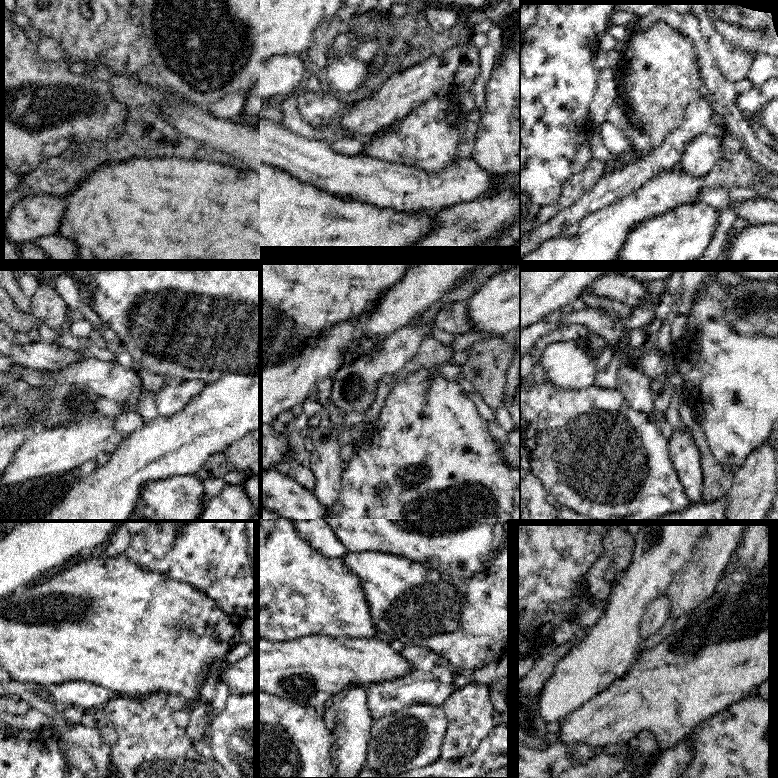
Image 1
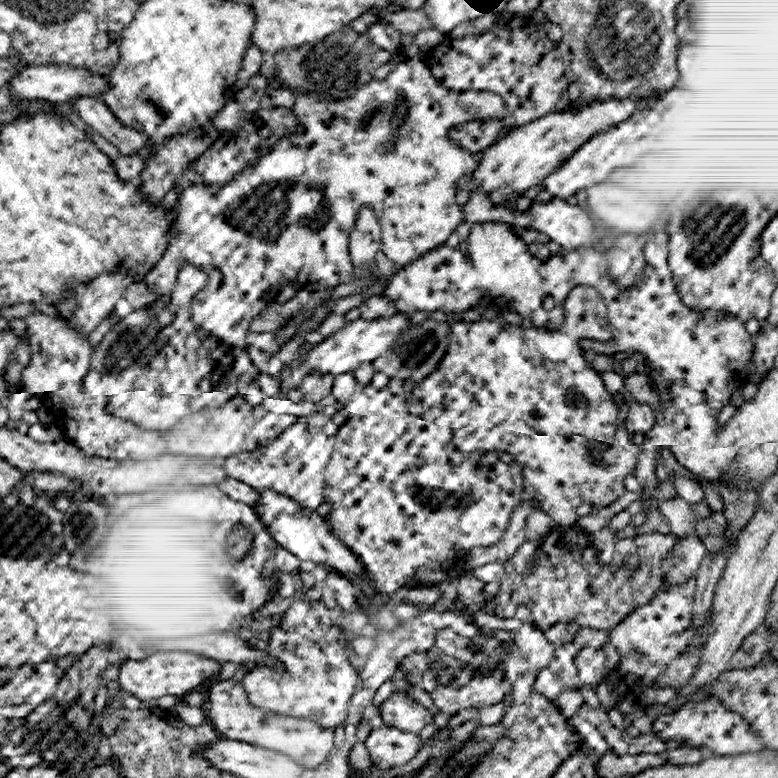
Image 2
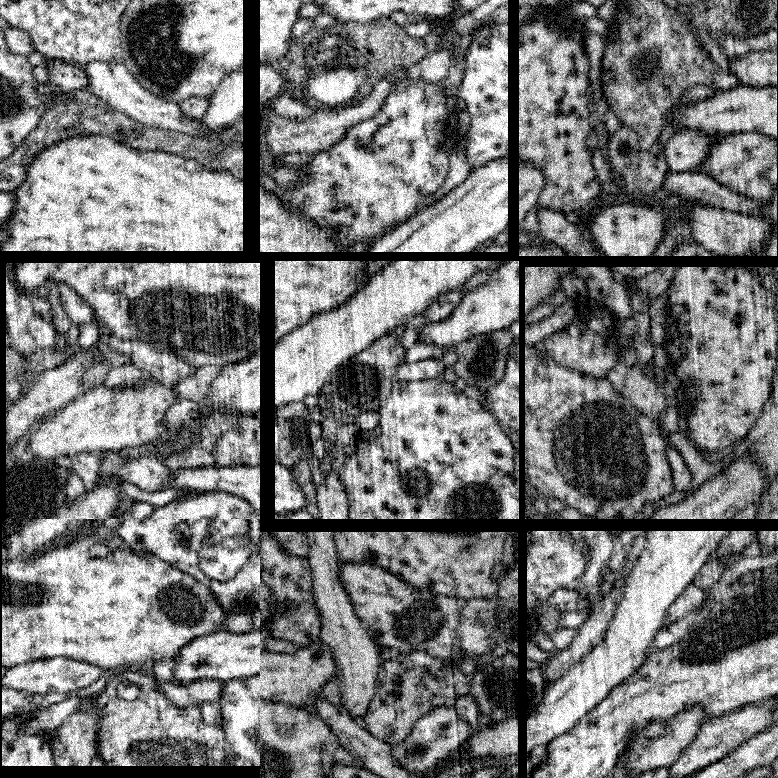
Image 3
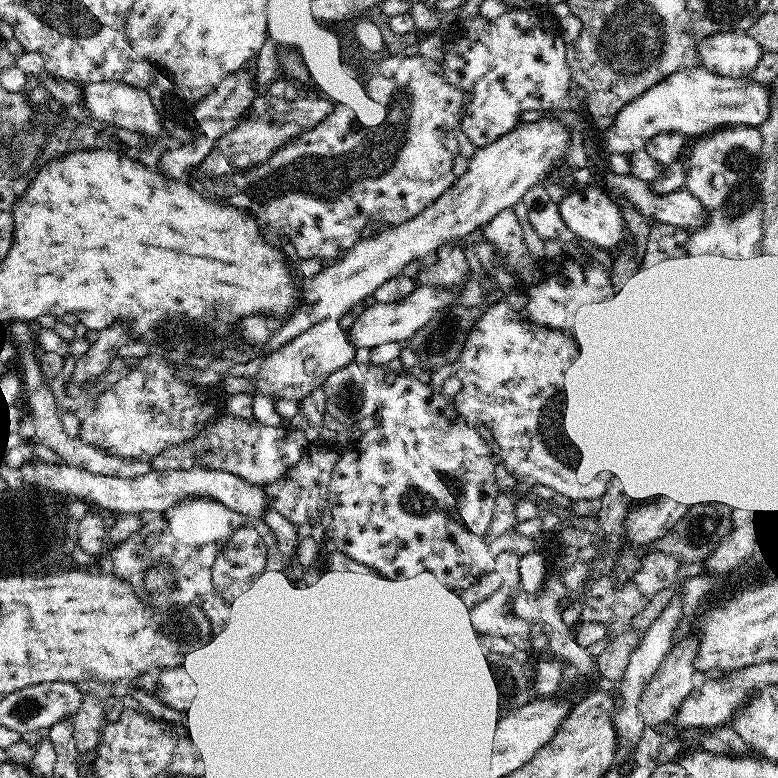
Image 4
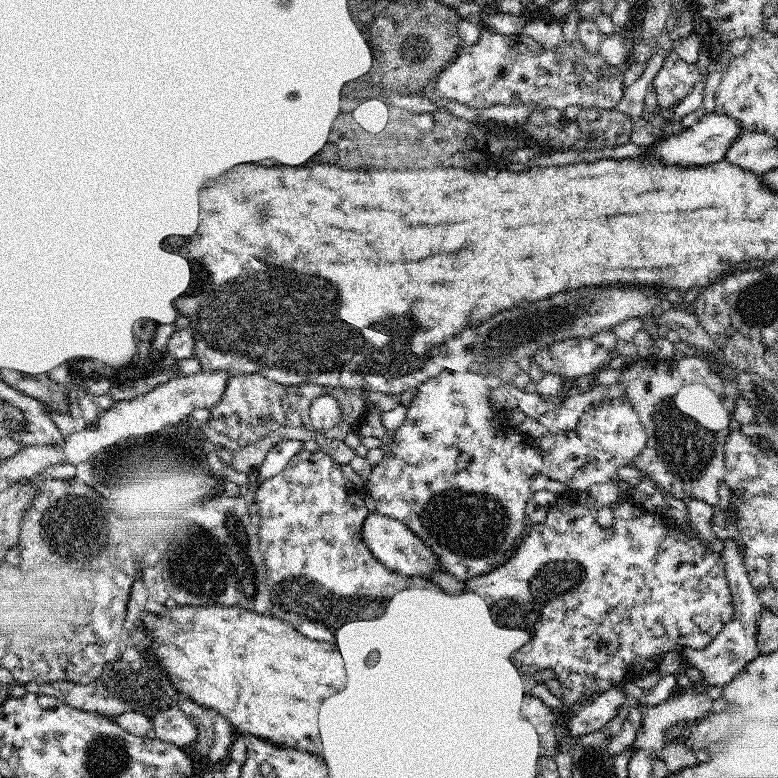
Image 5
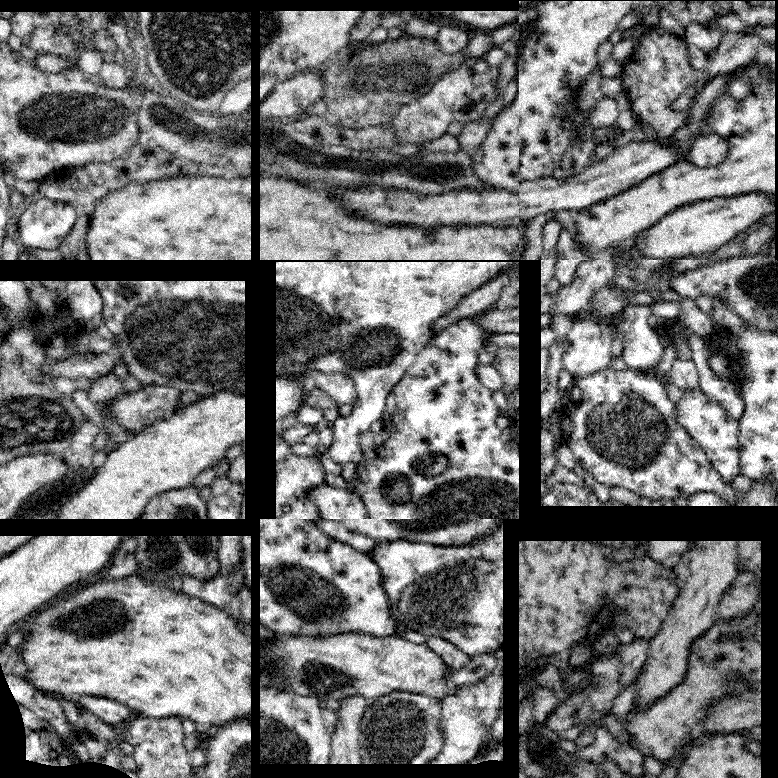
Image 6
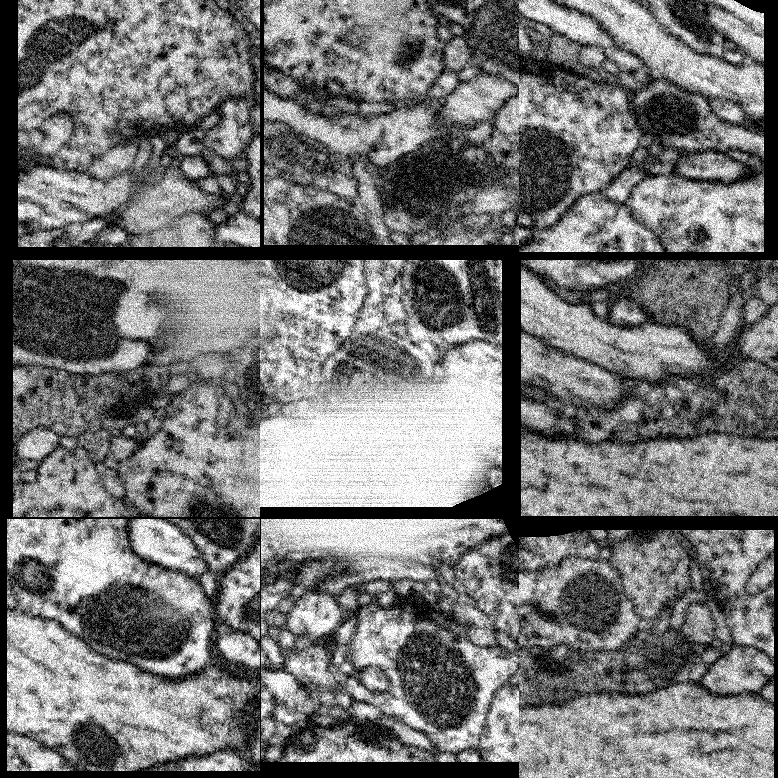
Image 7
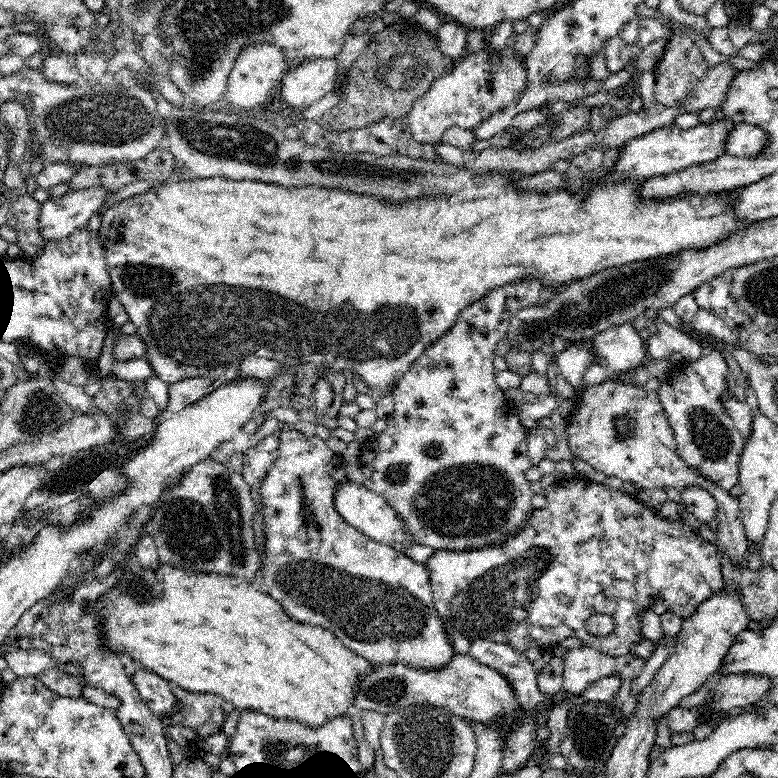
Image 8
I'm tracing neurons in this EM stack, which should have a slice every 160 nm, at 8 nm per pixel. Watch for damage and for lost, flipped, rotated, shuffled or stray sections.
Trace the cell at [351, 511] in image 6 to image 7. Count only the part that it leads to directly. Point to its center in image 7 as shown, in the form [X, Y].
[158, 541]

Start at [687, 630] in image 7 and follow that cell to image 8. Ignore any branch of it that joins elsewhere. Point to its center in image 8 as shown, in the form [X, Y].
[681, 69]

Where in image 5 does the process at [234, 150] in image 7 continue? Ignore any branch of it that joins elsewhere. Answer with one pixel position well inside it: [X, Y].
[723, 659]

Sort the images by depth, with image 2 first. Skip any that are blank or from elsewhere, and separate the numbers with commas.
2, 4, 3, 1, 6, 8, 5, 7

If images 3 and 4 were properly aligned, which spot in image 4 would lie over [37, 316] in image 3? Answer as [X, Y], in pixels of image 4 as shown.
[44, 329]

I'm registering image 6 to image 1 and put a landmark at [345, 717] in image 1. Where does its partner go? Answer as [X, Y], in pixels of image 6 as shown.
[342, 704]

